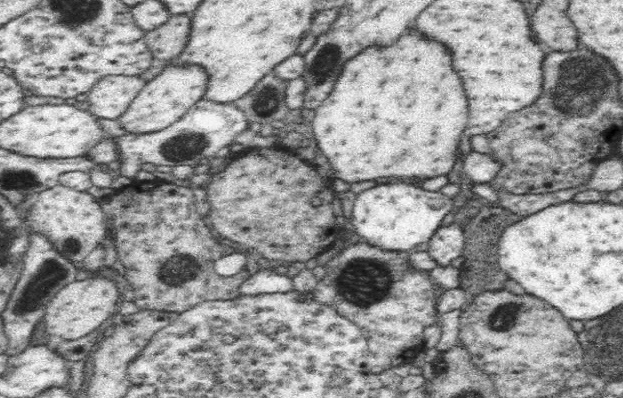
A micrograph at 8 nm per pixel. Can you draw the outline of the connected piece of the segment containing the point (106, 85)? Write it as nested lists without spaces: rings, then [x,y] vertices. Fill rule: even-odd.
[[[107,75],[88,92],[88,109],[99,118],[120,119],[145,83],[139,76]]]

